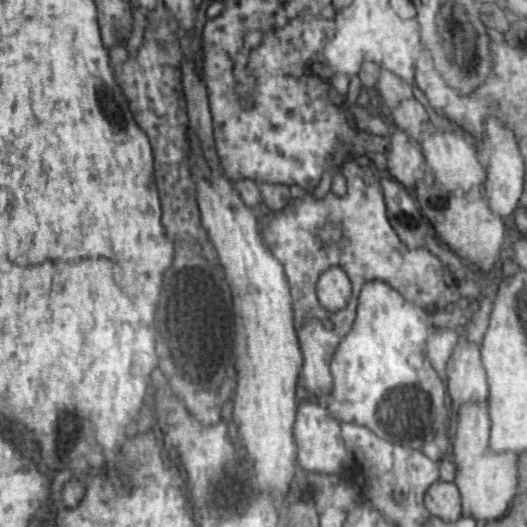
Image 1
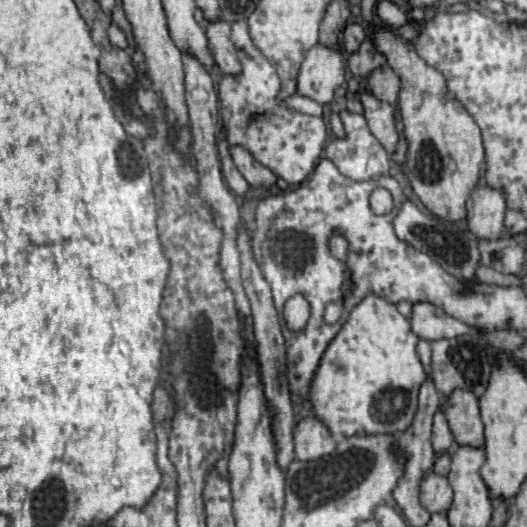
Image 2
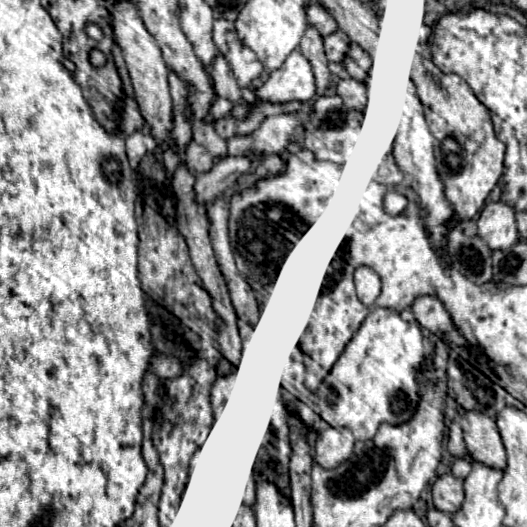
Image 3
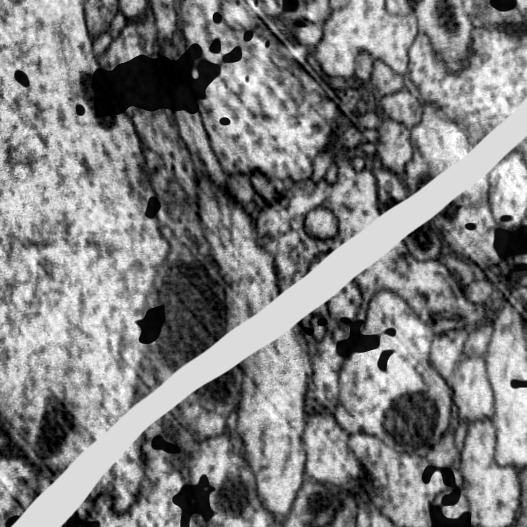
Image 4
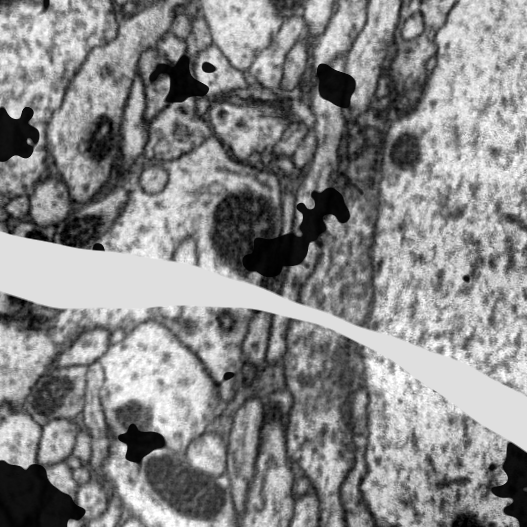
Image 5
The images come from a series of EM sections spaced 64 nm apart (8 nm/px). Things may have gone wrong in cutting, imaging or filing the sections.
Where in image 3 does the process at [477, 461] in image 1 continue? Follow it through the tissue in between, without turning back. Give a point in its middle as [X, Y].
[482, 515]

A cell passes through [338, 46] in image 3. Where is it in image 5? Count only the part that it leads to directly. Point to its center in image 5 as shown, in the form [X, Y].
[173, 48]

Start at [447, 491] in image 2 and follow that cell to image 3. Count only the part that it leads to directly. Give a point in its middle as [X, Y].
[448, 494]

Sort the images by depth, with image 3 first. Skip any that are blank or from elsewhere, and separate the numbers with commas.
3, 5, 2, 4, 1

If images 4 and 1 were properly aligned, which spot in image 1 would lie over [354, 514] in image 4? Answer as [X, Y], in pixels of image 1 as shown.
[345, 504]

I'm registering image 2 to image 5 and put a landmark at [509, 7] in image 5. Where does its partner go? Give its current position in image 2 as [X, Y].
[21, 19]

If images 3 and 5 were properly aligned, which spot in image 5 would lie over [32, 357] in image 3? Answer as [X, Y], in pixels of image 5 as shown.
[489, 343]

